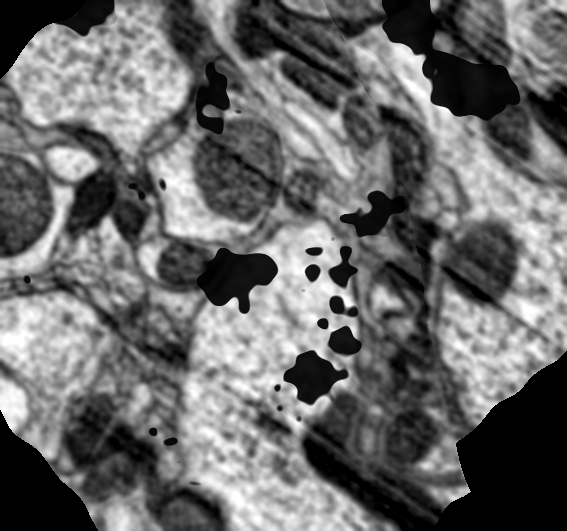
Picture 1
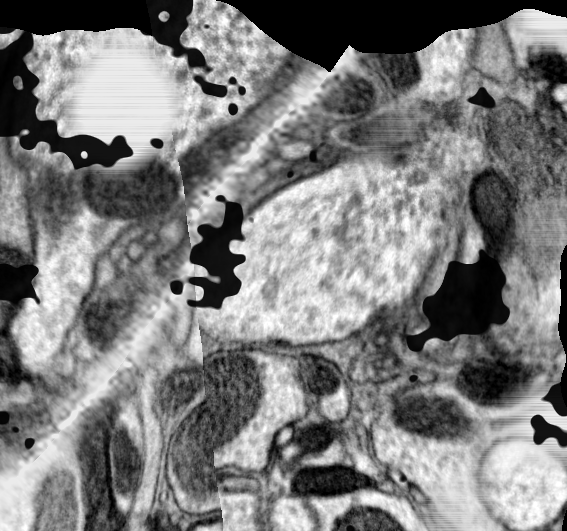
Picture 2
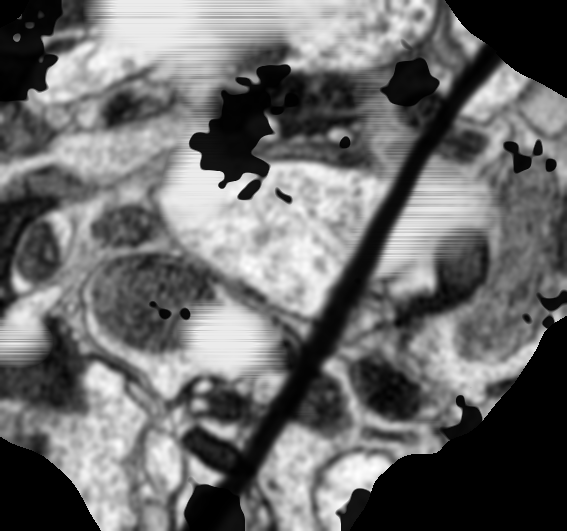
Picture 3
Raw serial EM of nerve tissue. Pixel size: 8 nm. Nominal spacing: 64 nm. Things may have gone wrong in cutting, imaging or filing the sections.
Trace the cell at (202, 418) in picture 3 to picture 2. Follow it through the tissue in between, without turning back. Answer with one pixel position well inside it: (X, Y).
(332, 456)

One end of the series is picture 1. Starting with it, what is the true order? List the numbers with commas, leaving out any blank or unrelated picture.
1, 2, 3

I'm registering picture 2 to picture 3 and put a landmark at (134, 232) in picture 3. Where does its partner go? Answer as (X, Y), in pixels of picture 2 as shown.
(182, 392)

